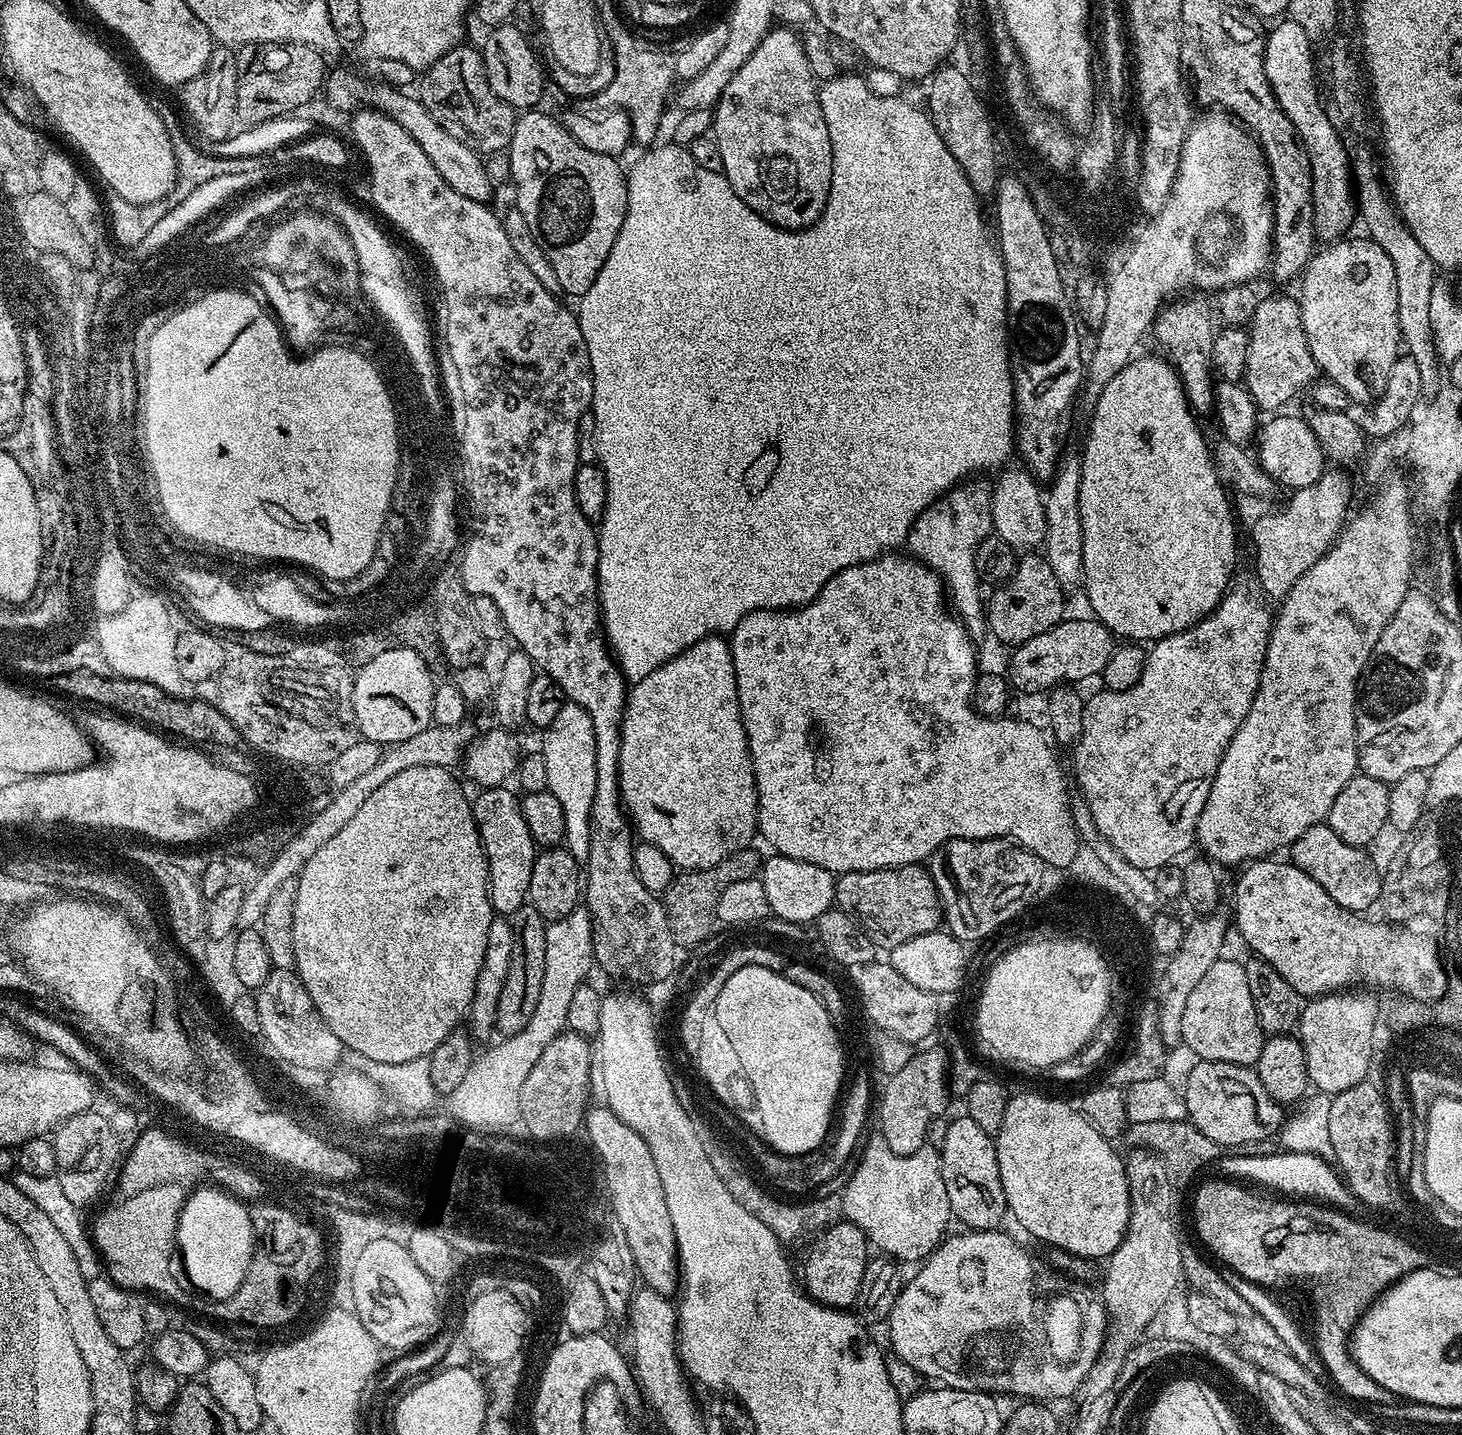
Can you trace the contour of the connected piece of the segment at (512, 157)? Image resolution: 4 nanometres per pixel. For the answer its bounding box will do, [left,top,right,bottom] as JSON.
[506,110,628,298]

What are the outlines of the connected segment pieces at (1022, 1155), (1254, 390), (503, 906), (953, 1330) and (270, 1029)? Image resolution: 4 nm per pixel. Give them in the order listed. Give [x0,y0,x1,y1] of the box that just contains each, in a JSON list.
[[994,1092,1130,1260],[1243,296,1318,414],[472,786,538,918],[888,1230,1107,1402],[254,968,346,1073]]

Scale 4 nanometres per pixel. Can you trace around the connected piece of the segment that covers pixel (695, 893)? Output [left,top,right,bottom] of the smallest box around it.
[663,846,762,941]

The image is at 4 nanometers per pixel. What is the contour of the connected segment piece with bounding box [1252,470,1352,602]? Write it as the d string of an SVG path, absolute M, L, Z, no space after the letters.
M1325 470L1314 482L1305 488L1295 489L1292 496L1281 508L1276 508L1273 512L1268 512L1265 516L1260 516L1256 520L1256 525L1252 528L1252 552L1256 555L1256 580L1260 583L1260 588L1269 596L1273 602L1283 600L1284 595L1318 562L1328 553L1329 548L1336 542L1346 521L1349 519L1350 511L1348 507L1352 504L1352 480L1344 470Z

